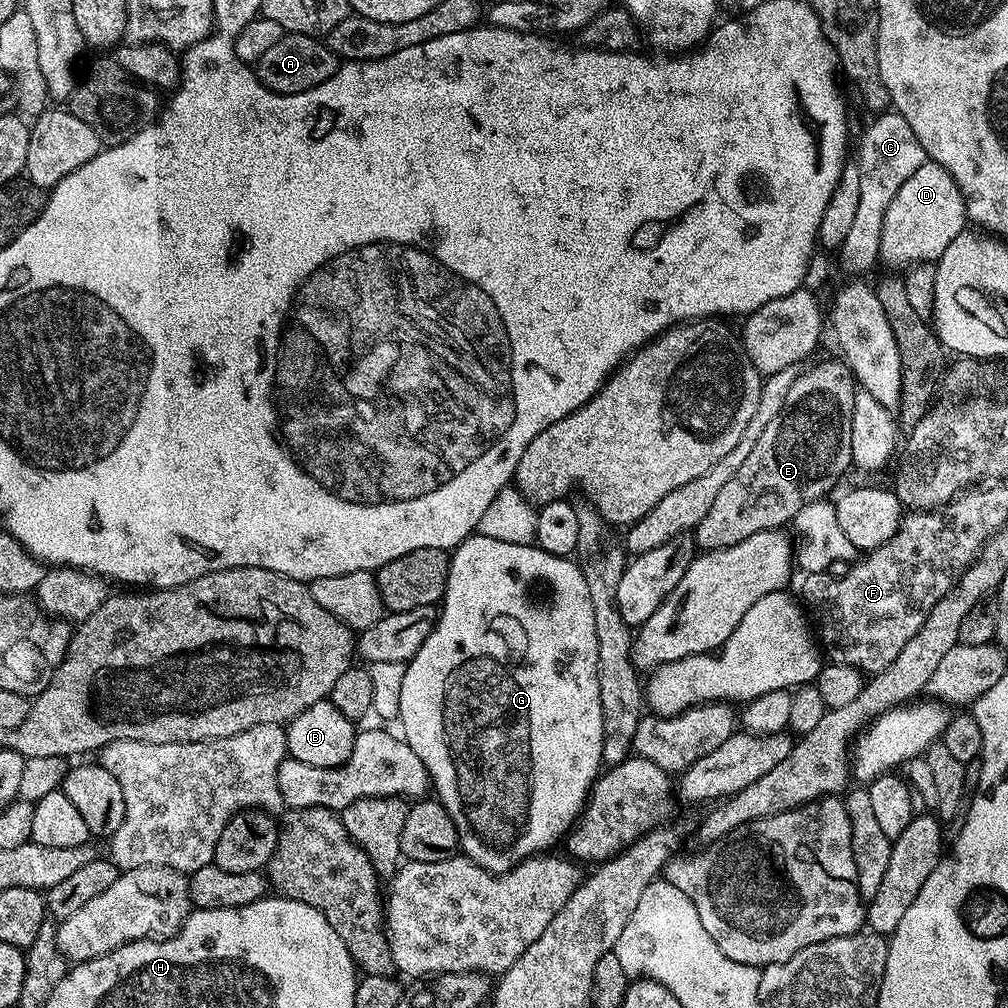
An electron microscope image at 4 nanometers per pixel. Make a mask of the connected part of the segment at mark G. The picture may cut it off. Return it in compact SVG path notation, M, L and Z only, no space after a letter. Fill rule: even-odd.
M473 534L466 537L462 543L456 545L448 561L448 577L444 587L444 599L438 608L436 617L436 627L422 642L422 646L408 661L404 669L402 678L402 698L400 699L400 715L398 724L404 727L402 731L403 739L407 740L414 754L422 758L430 777L431 787L438 797L445 810L450 814L450 818L456 827L456 833L460 839L459 851L473 860L478 866L485 868L487 872L502 873L508 872L515 864L521 864L530 856L539 856L547 853L556 843L561 843L562 837L576 823L579 815L584 810L584 801L588 798L588 793L592 791L592 785L596 783L596 777L601 775L602 765L604 764L604 723L602 722L602 702L600 701L600 691L598 690L598 634L594 630L594 606L590 606L590 594L586 587L586 578L582 578L582 570L575 559L567 556L555 556L546 550L542 550L535 543L515 544L514 542L502 542L498 538L487 534Z

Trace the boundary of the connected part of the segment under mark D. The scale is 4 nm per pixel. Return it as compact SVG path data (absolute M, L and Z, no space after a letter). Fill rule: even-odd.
M926 162L902 182L902 190L894 194L894 202L886 210L879 263L889 264L892 270L904 270L914 264L935 262L965 228L964 199L954 178L942 166Z

